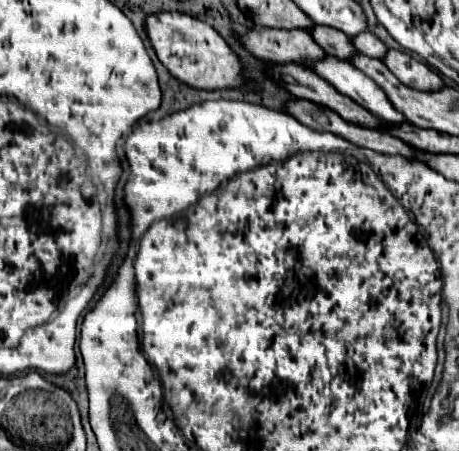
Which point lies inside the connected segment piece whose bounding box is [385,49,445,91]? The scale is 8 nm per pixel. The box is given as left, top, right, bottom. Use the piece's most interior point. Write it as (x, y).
(413, 73)

